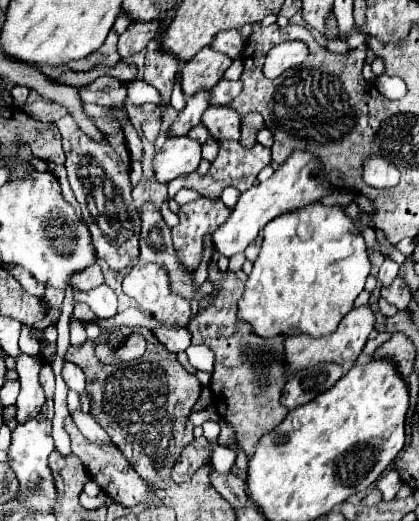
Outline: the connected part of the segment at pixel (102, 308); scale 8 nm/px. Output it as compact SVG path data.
M101 285L99 289L93 291L77 291L74 295L75 303L85 303L95 311L95 319L109 319L117 313L117 295L107 287Z

